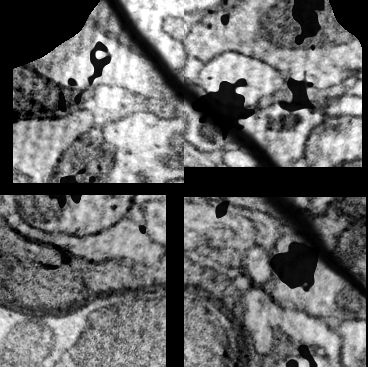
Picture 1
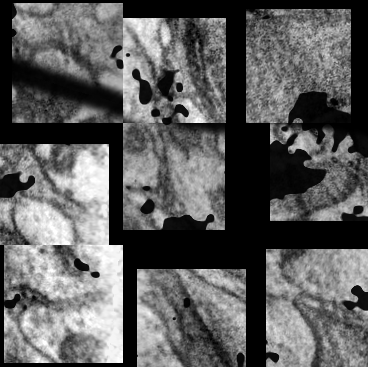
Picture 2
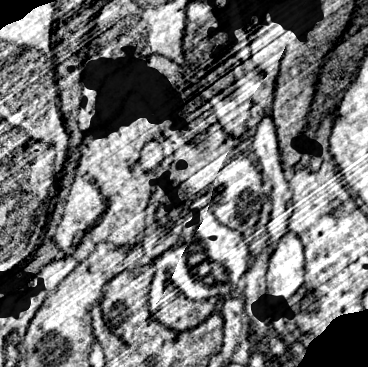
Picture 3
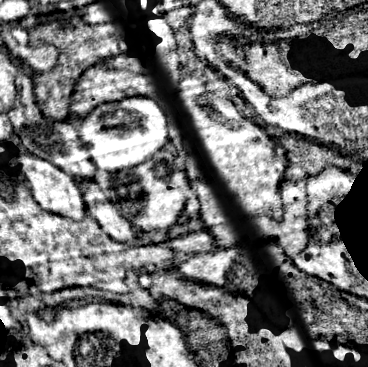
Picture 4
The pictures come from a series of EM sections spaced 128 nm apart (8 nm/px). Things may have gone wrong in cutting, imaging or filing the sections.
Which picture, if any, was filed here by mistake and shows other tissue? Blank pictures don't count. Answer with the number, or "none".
none

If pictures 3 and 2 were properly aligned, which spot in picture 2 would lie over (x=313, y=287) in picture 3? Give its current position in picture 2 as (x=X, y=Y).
(x=5, y=236)

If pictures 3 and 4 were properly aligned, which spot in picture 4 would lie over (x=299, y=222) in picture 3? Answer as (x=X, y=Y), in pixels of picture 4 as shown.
(x=91, y=237)

